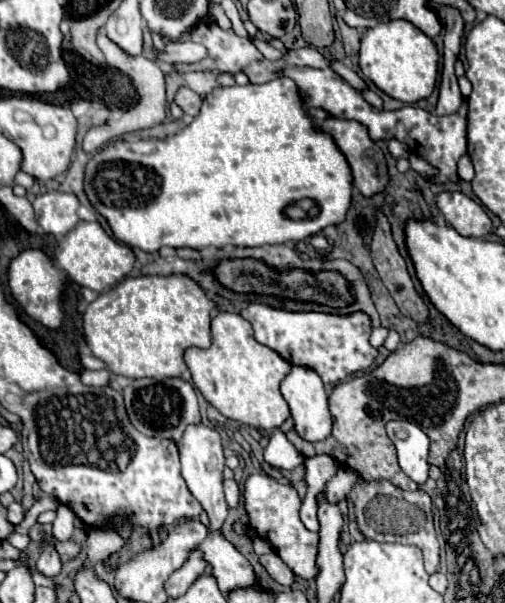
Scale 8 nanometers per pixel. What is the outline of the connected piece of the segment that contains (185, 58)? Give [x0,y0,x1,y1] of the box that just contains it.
[155,43,205,63]

